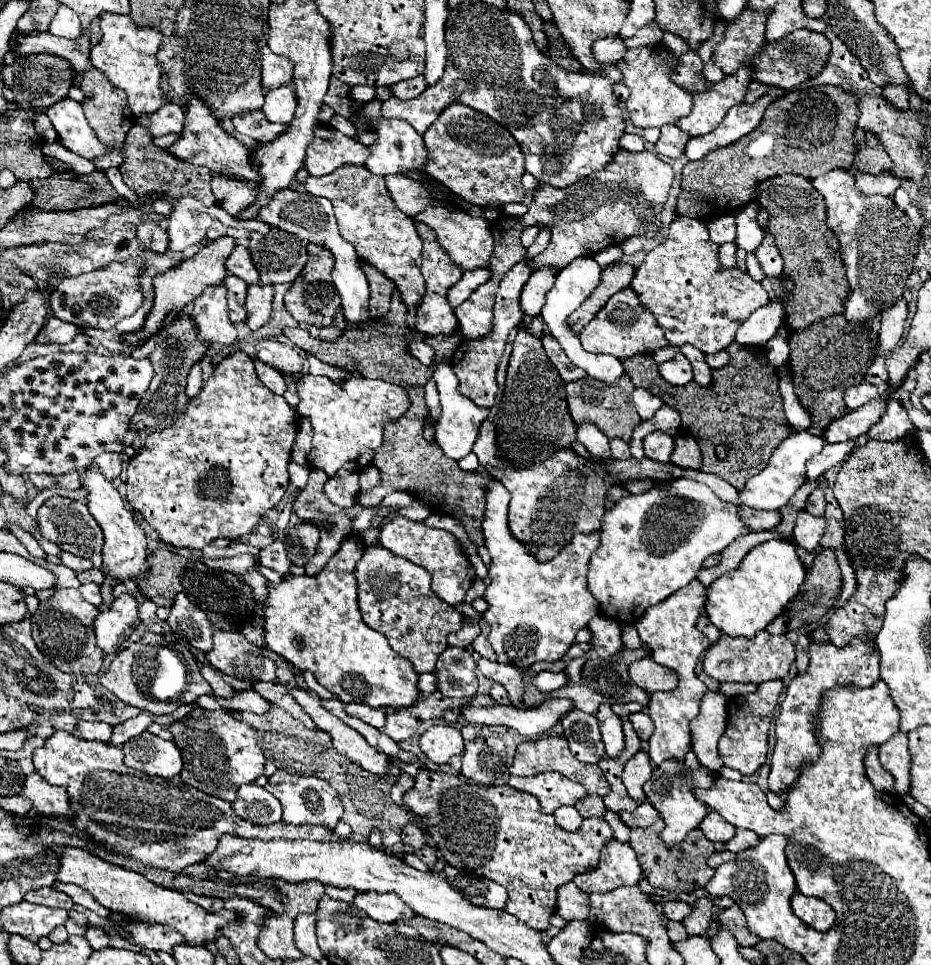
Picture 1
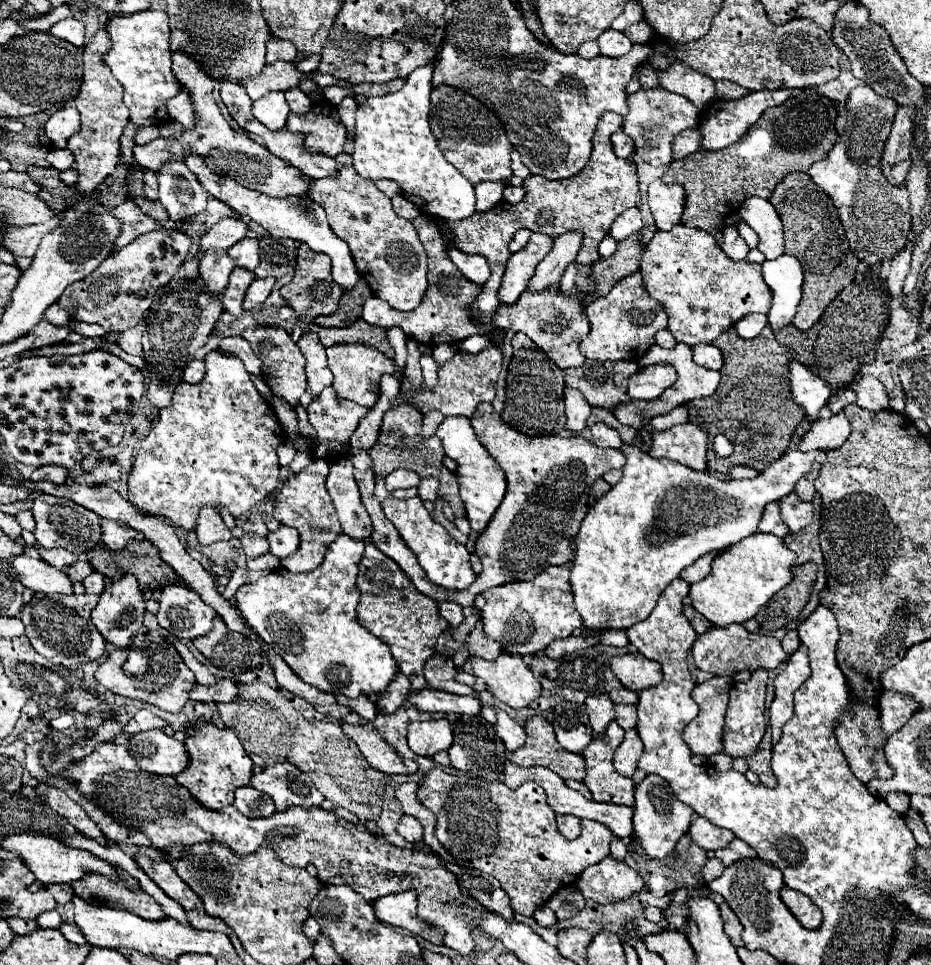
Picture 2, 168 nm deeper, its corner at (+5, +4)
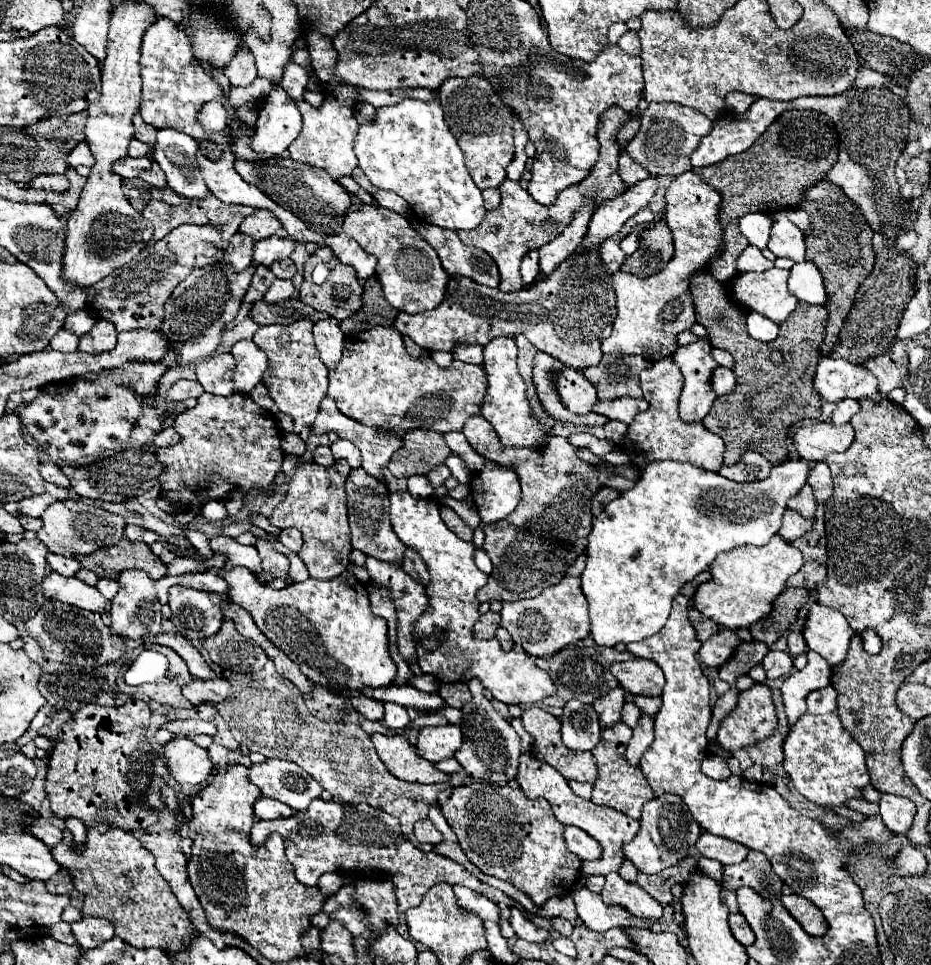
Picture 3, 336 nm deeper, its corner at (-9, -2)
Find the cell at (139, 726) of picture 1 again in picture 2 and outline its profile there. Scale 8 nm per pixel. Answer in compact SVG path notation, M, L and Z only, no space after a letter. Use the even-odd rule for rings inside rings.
M140 709L134 719L130 723L124 725L124 733L138 733L138 731L150 731L150 729L162 729L166 727L168 723L160 717L156 717L154 713L146 711L146 709Z

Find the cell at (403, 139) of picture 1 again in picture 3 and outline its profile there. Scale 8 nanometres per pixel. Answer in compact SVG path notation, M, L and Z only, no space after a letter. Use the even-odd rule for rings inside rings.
M404 99L394 107L376 109L374 119L358 129L354 153L358 167L376 187L400 195L430 225L452 231L476 229L486 213L482 191L464 167L464 155L444 121L438 99L432 103Z

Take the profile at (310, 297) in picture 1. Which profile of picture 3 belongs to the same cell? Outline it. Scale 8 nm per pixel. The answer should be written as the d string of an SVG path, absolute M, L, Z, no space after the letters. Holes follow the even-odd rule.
M319 247L304 264L304 281L300 289L300 301L318 311L326 311L330 317L342 321L354 315L362 307L362 283L358 281L350 265L342 265L329 247Z

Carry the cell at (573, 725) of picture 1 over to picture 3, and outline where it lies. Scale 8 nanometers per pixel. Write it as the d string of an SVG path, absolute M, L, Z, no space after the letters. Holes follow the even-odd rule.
M570 699L564 705L562 721L562 741L570 749L592 751L600 741L600 721L592 705L578 699Z

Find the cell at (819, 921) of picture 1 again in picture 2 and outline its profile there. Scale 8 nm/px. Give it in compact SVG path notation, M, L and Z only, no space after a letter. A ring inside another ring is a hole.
M782 887L780 897L782 897L784 905L792 911L792 915L802 923L802 927L818 929L822 925L822 911L804 893Z

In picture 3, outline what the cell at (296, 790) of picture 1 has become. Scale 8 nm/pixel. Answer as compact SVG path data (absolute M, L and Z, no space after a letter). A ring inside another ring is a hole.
M266 759L260 765L252 763L248 767L248 777L260 789L262 797L284 801L294 811L304 811L310 805L310 801L318 799L322 793L322 787L314 781L314 777L310 777L310 773L306 773L302 767L298 767L290 761L284 761L284 759Z

